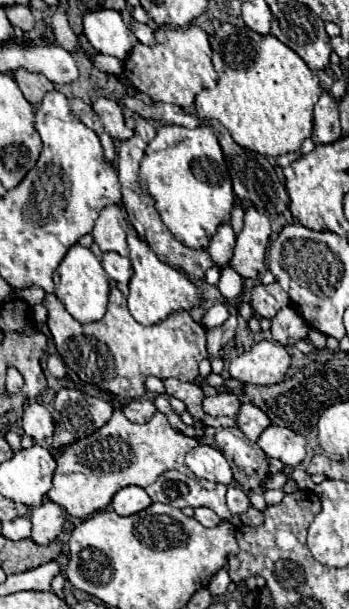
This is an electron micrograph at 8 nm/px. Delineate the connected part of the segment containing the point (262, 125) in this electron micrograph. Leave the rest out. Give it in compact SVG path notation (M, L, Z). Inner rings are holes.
M221 24L221 28L211 36L211 48L213 66L219 74L219 80L213 90L203 90L201 94L197 94L197 116L207 120L219 120L231 132L233 140L251 152L259 152L263 156L281 156L297 152L303 140L311 138L313 106L321 96L321 84L317 74L309 70L309 66L275 36L261 36L247 26L237 28L233 24Z

